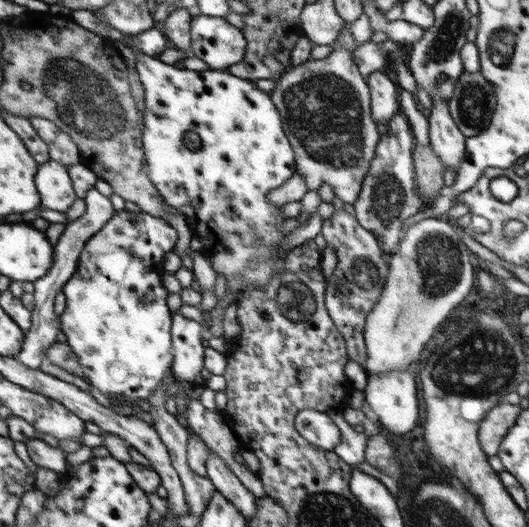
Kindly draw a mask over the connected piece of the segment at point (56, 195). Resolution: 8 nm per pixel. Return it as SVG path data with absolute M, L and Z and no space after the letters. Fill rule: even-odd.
M50 159L40 167L40 195L44 197L42 206L54 211L64 212L74 203L77 195L73 190L73 183L68 173L68 166Z

